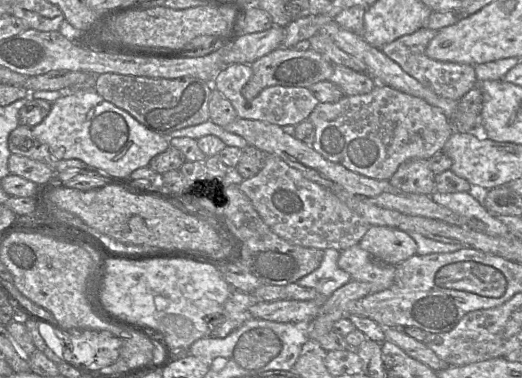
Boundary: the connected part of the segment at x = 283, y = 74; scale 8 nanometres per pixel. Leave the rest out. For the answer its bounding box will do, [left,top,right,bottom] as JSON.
[242,40,333,100]

